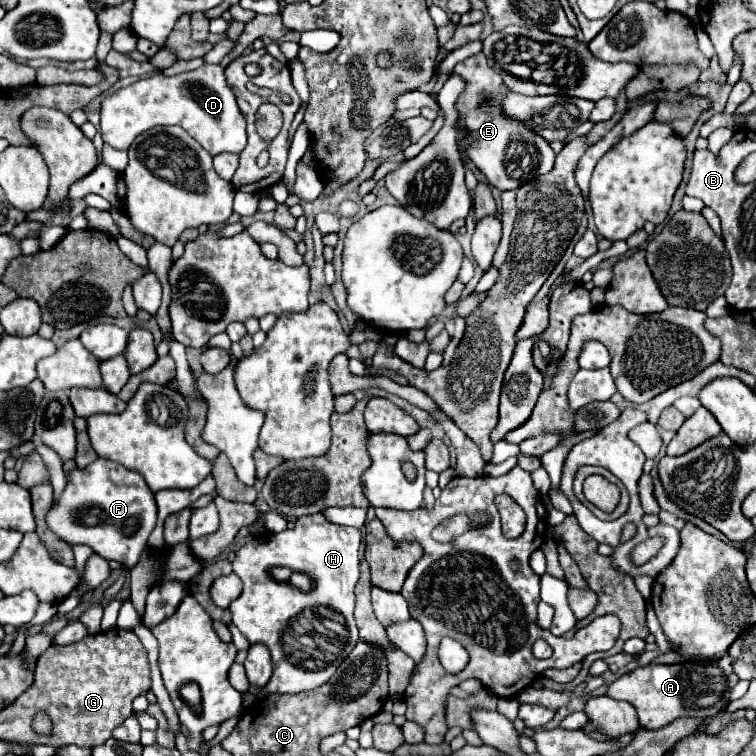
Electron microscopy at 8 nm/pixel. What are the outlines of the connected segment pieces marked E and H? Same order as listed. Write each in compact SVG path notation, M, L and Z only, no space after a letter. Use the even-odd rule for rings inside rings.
M478 53L474 57L464 59L462 63L458 63L454 67L452 73L458 75L458 77L462 77L464 83L466 83L464 93L456 101L456 111L458 111L460 119L464 121L464 129L468 131L466 153L470 155L470 159L476 163L476 167L486 175L486 179L494 187L498 187L500 191L518 189L520 185L532 181L534 177L540 177L540 175L552 171L552 165L554 165L554 157L556 155L554 155L550 143L544 141L540 135L536 135L528 125L522 125L520 121L504 116L504 111L500 107L500 99L508 93L508 89L506 89L502 77L488 65L484 53ZM488 101L496 101L496 105L492 105L492 107L488 107L484 111L482 105L488 103ZM516 137L522 137L524 139L524 145L530 145L534 149L534 153L536 153L536 155L530 153L530 157L518 157L518 163L520 165L516 165L516 161L506 161L508 145Z
M322 513L300 517L294 529L286 529L280 533L270 535L268 541L248 541L244 547L238 549L234 559L234 573L242 579L244 591L242 595L230 605L232 621L238 631L250 643L262 643L270 649L274 673L264 687L264 695L272 693L302 693L308 689L316 689L336 673L338 665L350 655L358 641L358 629L354 623L354 585L358 581L358 549L360 549L360 531L354 527L344 527L330 523ZM274 567L288 567L298 573L306 573L314 581L314 589L302 593L300 589L292 587L290 583L278 583L272 577ZM316 605L324 605L330 609L330 621L338 623L338 629L330 627L324 631L320 625L320 649L326 655L332 655L332 663L318 671L308 671L300 665L292 665L282 649L282 633L290 619L298 617L304 609L312 609Z

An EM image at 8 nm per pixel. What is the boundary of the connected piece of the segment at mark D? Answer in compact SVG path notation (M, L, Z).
M202 65L196 71L174 77L154 73L140 79L138 83L108 95L102 103L100 117L104 143L114 149L128 149L140 133L158 125L180 125L212 157L224 151L240 153L246 147L246 121L220 65Z

